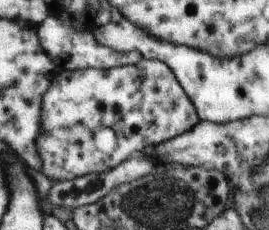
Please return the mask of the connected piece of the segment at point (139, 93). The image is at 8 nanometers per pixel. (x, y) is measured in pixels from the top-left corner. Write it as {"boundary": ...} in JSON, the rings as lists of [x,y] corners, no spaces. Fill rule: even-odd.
{"boundary":[[[142,58],[138,64],[113,69],[59,70],[42,101],[42,134],[36,145],[38,156],[42,158],[42,174],[51,182],[60,182],[86,174],[102,174],[115,168],[132,156],[145,154],[152,146],[194,129],[200,116],[192,104],[193,100],[186,94],[177,76],[165,62],[159,60]],[[102,128],[114,130],[118,138],[118,146],[110,154],[100,152],[94,142],[94,134]]]}

